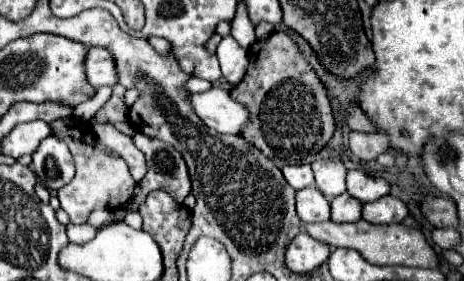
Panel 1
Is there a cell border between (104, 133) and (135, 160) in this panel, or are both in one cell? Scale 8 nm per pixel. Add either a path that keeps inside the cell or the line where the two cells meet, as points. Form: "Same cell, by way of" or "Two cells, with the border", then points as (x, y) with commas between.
Same cell, by way of (120, 147)

